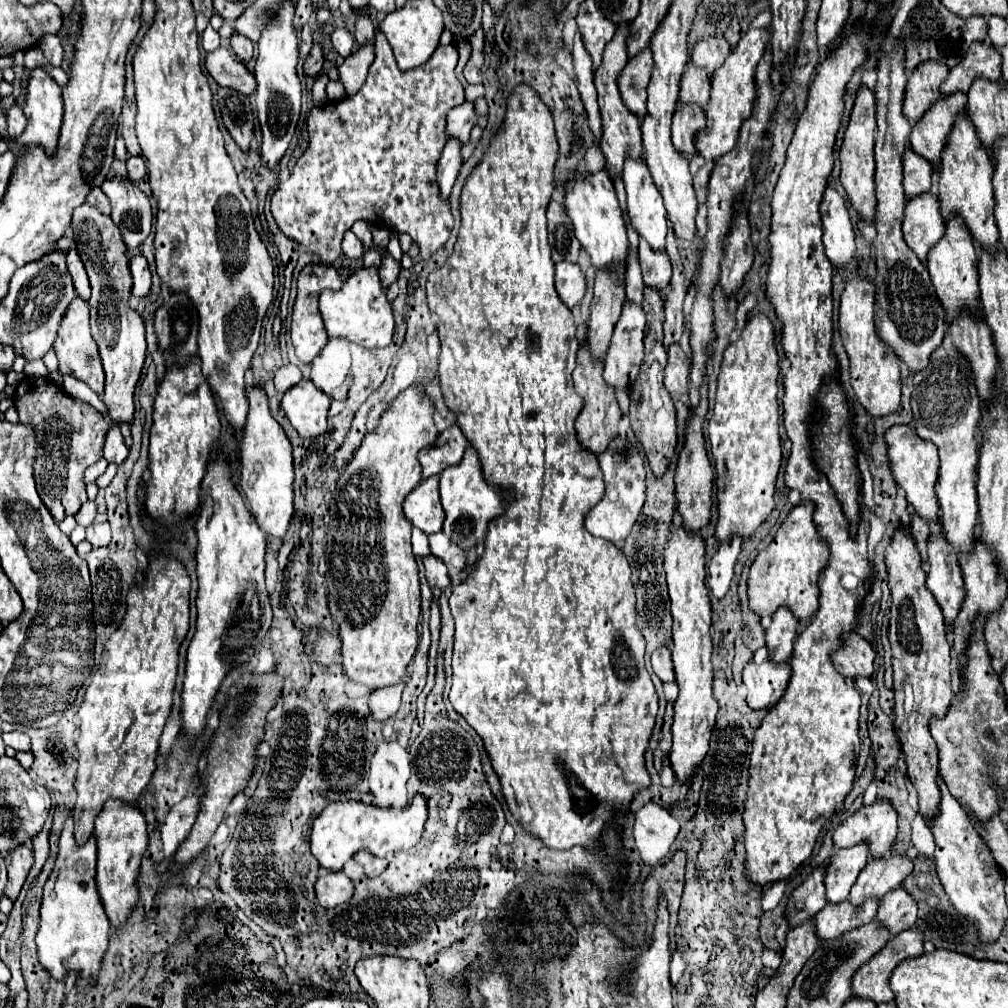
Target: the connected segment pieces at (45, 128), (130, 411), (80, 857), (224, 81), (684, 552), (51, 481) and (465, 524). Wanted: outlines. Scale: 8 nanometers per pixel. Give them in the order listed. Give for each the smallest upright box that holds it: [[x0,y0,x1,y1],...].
[[14,68,64,156],[72,204,146,422],[36,812,110,982],[206,46,256,96],[664,526,718,782],[14,378,110,522],[440,446,506,550]]

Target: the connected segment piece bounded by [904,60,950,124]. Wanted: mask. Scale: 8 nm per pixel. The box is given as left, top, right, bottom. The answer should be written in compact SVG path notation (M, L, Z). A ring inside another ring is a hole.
M928 60L920 64L908 78L906 98L904 98L904 116L910 124L916 124L922 114L940 98L940 84L948 76L946 64L936 64Z

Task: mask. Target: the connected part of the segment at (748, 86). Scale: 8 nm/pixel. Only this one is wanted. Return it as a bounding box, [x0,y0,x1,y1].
[694,30,770,160]

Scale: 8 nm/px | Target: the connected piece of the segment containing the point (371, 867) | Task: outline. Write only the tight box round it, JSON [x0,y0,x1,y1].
[354,850,388,876]

